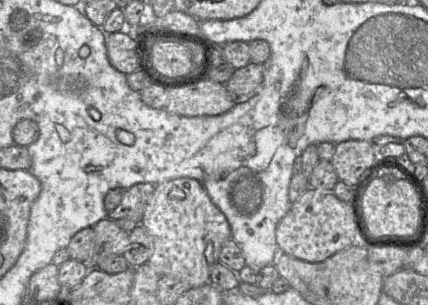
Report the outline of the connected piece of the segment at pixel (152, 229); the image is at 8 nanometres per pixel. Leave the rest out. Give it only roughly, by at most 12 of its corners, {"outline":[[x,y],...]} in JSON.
{"outline":[[191,177],[155,184],[141,223],[148,263],[189,287],[209,282],[231,238]]}

